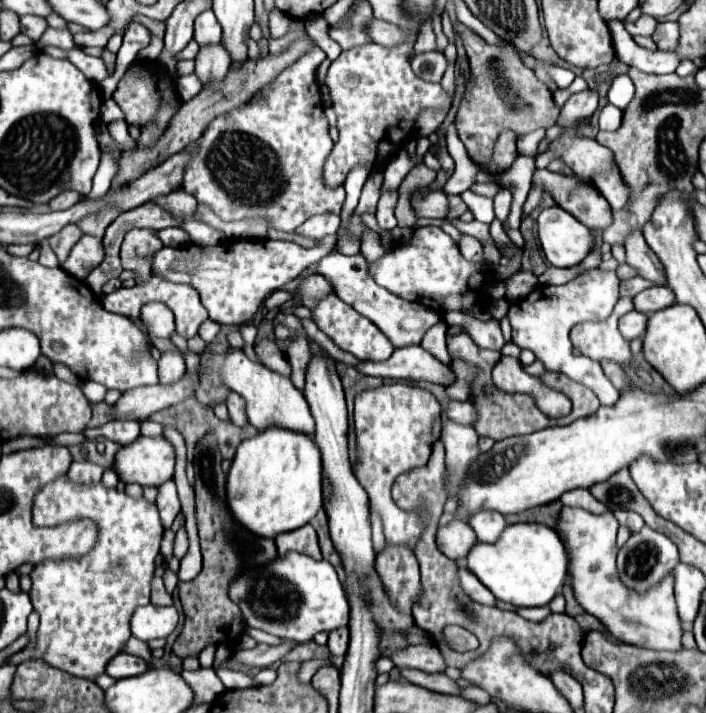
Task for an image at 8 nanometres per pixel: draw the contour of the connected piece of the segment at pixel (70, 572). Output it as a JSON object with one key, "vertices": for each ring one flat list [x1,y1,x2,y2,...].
{"vertices":[[67,474,59,476,57,480,53,480,51,484,43,486,35,498,33,498,33,524,35,526,43,526,43,528,49,528,49,526,57,526,57,524,65,524,65,522,71,522,71,520,81,520,81,518,89,518,97,524,99,528,99,534,97,534,97,544,91,552,87,552,85,556,71,556,71,558,61,558,61,560,43,560,43,564,35,564,33,566,33,572,29,574,31,576,31,590,29,590,29,598,31,598,31,604,35,608,35,612,39,614,41,618,41,624,39,624,39,632,37,632,37,644,35,646,29,646,21,652,17,652,15,656,9,658,9,664,21,664,29,658,43,658,47,664,59,668,59,670,65,670,69,672,71,676,79,676,79,678,87,678,87,680,95,680,101,672,105,672,105,666,107,662,121,652,123,644,129,640,131,636,131,616,135,612,135,608,139,606,145,606,149,604,149,584,151,584,151,578,153,578,153,572,155,572,155,558,159,554,159,546,161,546,161,538,163,538,163,524,161,524,161,518,159,518,159,512,157,512,157,506,147,502,145,498,143,500,133,500,129,494,125,492,119,492,117,488,107,488,103,482,97,482,97,484,75,484]]}

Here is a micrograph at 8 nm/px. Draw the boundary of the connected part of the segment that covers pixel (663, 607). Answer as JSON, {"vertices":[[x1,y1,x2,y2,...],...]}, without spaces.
{"vertices":[[563,508,559,530,567,542,569,574,573,576,573,592,577,602,589,614,597,616,605,628,625,644,635,644,653,650,679,650,681,646,681,622,673,598,673,576,669,574,657,588,643,596,625,588,617,576,617,536,619,522,611,510,603,514,589,514,581,508]]}

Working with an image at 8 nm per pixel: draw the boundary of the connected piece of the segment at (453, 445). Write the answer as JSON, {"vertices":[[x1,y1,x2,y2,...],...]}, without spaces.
{"vertices":[[445,420,441,430,441,442,447,454,447,468,449,468,449,492,451,496,457,492,461,478,469,464,479,456,477,450,477,432,473,426,457,424,455,420]]}

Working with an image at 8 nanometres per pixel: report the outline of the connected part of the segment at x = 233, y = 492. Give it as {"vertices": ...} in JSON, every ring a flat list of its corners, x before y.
{"vertices":[[271,426,243,440,227,476,227,502,247,530,265,538,305,526,323,508,321,452,315,438]]}

